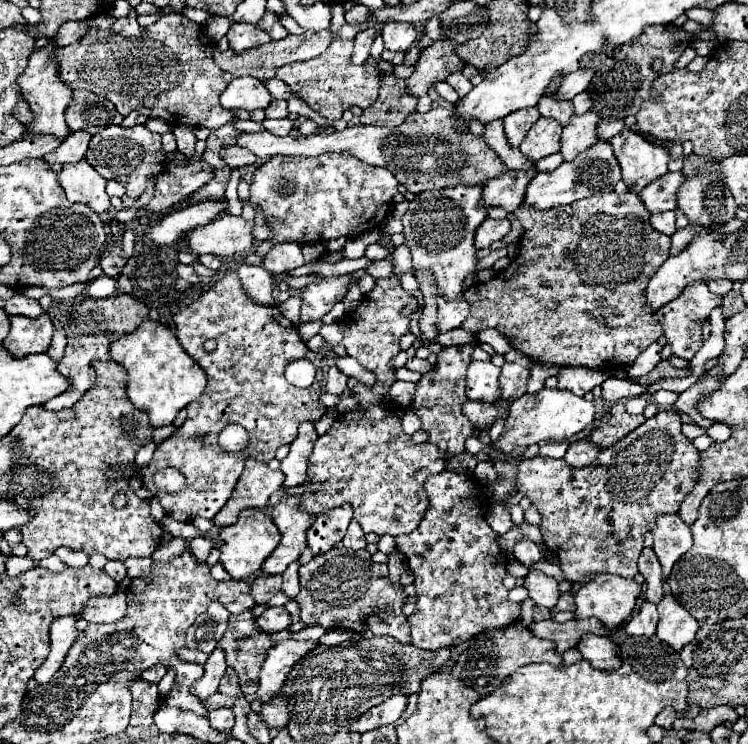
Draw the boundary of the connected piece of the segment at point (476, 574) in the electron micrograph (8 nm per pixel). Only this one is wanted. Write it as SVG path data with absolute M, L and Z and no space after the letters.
M452 471L428 477L430 505L424 518L412 533L396 537L396 549L404 553L408 569L414 573L418 611L408 621L412 645L420 649L436 651L458 645L486 629L512 625L520 615L520 605L508 601L508 589L502 585L506 555L498 549L498 535L484 519L486 489L468 477Z

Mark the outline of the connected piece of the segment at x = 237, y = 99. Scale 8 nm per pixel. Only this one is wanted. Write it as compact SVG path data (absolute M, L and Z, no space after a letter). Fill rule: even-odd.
M254 77L232 79L228 87L220 93L220 105L228 111L234 111L234 109L254 111L258 107L268 107L270 101L272 101L272 95L264 87L264 83Z

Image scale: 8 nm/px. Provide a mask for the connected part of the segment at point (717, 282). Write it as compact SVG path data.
M712 279L708 283L708 287L710 287L710 291L714 291L718 295L726 295L728 291L732 291L732 283L728 279Z

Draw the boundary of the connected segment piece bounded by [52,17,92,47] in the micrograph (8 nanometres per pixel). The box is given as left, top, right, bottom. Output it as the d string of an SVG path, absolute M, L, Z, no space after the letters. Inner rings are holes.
M88 17L88 19L82 19L82 21L68 21L68 23L64 23L60 29L58 29L58 33L56 33L56 37L52 39L58 47L66 47L66 45L70 45L70 43L74 43L74 41L80 41L84 35L86 35L86 31L90 29L90 19L92 17Z

